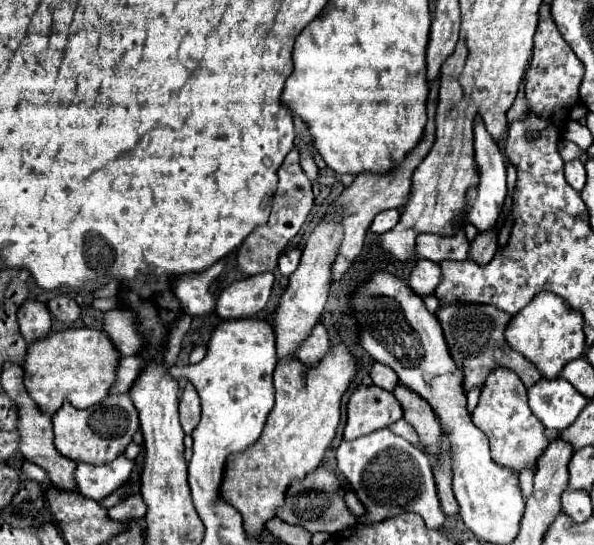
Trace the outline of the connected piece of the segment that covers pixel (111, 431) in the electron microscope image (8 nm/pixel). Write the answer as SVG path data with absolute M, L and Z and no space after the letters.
M129 393L111 395L89 409L75 409L69 401L61 405L61 409L53 415L53 429L55 429L55 447L61 455L73 461L85 461L93 465L103 465L113 461L115 457L123 455L127 445L131 443L133 435L139 429L139 415L133 407Z

